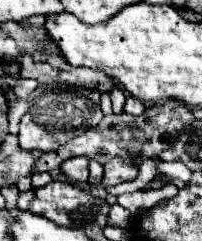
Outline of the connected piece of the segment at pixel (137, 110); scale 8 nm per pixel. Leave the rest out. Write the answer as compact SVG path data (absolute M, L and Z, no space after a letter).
M128 96L124 105L124 112L133 116L140 116L145 112L145 105L143 102L133 96Z

